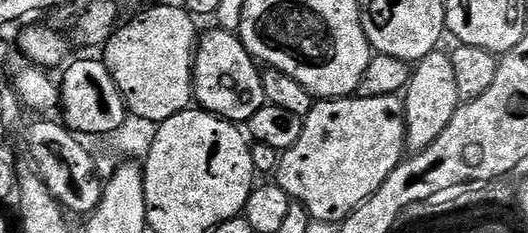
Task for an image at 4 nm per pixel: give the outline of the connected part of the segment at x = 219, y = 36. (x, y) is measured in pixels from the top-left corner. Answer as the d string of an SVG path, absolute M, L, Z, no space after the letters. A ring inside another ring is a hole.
M213 27L213 32L208 32L199 37L192 61L192 90L194 100L197 105L205 112L213 112L214 115L222 117L223 120L233 122L246 122L258 114L265 106L263 92L263 78L261 69L257 61L246 50L246 46L241 42L239 35L228 32L222 27Z

